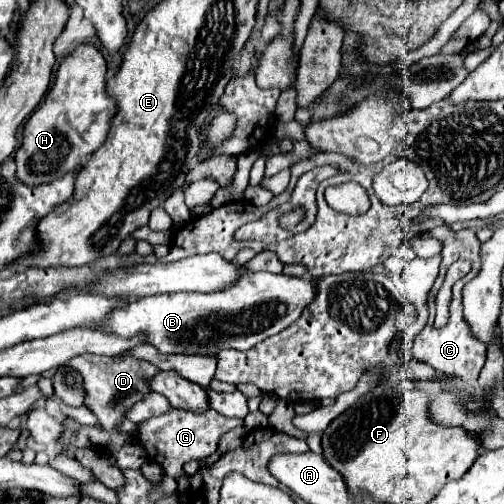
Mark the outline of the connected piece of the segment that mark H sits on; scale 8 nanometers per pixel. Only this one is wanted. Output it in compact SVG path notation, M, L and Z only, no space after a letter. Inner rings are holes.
M83 43L69 53L57 69L55 83L45 95L39 109L27 119L21 147L15 153L17 177L27 185L41 185L63 177L75 169L83 155L85 159L103 145L113 115L117 113L115 99L107 93L107 61L101 51Z

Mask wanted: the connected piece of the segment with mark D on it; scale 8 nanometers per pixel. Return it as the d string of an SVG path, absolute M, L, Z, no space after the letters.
M77 355L75 359L69 361L69 365L83 375L83 379L85 379L85 391L87 391L85 405L97 415L97 419L101 423L101 429L93 429L93 427L79 425L77 421L67 419L65 427L77 429L77 435L71 441L71 447L75 447L75 449L81 449L81 447L93 447L93 449L103 447L107 443L107 439L111 437L111 433L117 431L117 425L123 419L123 413L133 403L137 403L139 399L143 399L145 393L149 393L147 381L155 375L155 365L153 363L145 363L141 359L135 359L135 357L129 357L129 355L123 355L123 357Z

